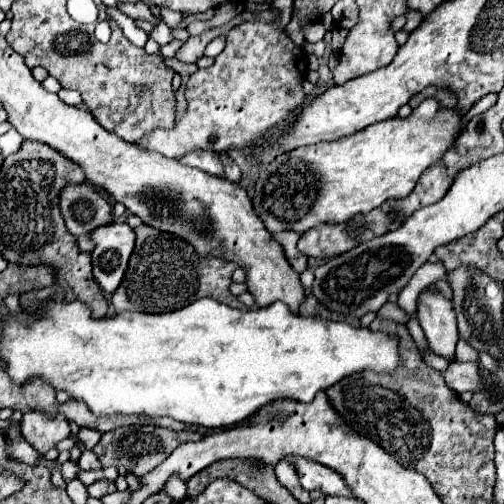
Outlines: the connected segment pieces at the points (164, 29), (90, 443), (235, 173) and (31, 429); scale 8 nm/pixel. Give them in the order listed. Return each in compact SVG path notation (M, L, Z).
M160 22L156 28L154 28L154 32L150 34L156 42L158 42L158 46L164 46L164 44L170 44L172 40L174 40L174 34L172 34L172 30L164 24L164 22Z
M82 428L82 430L80 430L80 434L78 434L78 440L84 444L84 448L92 450L92 448L96 446L96 442L100 440L100 436L102 436L102 434L98 434L96 430L88 430L88 428Z
M226 154L222 156L222 164L224 164L224 176L232 182L238 182L240 180L240 168L236 166L234 160L230 160Z
M28 412L22 418L22 434L40 454L52 450L60 440L70 436L70 424L62 414L48 418L42 412Z

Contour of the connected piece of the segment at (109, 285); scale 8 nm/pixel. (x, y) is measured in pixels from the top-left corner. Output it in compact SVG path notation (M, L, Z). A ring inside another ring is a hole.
M112 222L94 230L92 240L96 242L92 252L94 278L102 290L110 290L112 294L128 268L134 250L134 230L126 222Z

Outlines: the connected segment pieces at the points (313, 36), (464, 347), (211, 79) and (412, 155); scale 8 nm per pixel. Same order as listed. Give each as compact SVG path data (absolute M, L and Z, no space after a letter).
M306 22L304 24L304 34L306 34L308 42L318 42L318 40L324 38L326 28L322 26L322 22Z
M459 339L456 346L455 360L459 362L478 362L478 352L464 339Z
M246 22L232 28L226 34L226 48L216 56L216 62L210 68L198 70L186 82L186 102L188 108L184 116L174 122L170 130L154 128L142 140L136 140L140 150L160 152L166 158L180 158L194 150L212 150L226 152L230 148L246 148L254 142L254 138L264 136L272 126L280 124L292 110L304 104L302 78L308 70L308 56L302 48L298 48L284 32L278 30L278 22Z
M428 98L416 110L412 110L408 118L390 118L336 142L318 142L292 150L288 154L280 154L260 170L252 198L254 210L270 232L294 230L298 234L304 234L306 230L322 222L348 222L350 218L354 218L354 214L366 214L372 208L384 204L388 198L406 198L414 190L420 174L430 164L440 160L448 148L452 148L454 140L460 134L460 120L462 116L452 110L444 110L436 100Z

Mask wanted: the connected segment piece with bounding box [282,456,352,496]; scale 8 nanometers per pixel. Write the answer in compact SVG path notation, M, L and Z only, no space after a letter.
M286 456L282 458L290 464L294 464L294 468L298 470L298 478L304 490L320 490L322 494L332 494L332 496L350 496L352 490L346 486L346 482L342 480L342 476L334 470L330 470L328 466L322 466L314 460L306 460L300 456Z

